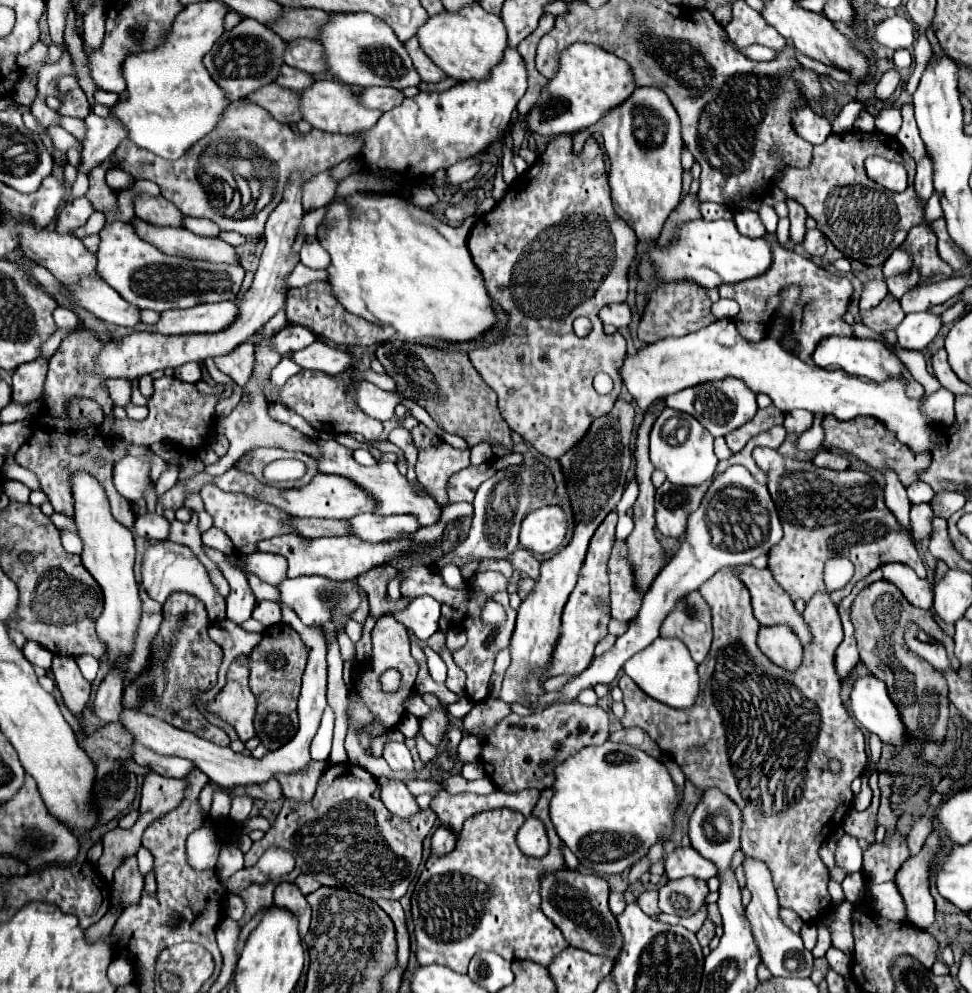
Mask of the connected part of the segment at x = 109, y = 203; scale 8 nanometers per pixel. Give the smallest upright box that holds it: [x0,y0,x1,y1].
[86,167,116,211]

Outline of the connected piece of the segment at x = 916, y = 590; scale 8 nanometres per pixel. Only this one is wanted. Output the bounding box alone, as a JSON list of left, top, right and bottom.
[882,563,932,609]

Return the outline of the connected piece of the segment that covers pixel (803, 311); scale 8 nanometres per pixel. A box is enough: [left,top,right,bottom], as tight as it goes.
[720,233,852,365]

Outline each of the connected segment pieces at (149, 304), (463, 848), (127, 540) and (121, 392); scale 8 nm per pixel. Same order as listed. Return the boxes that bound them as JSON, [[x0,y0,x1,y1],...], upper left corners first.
[[96,221,246,313],[412,789,566,973],[72,471,140,667],[106,379,132,407]]

